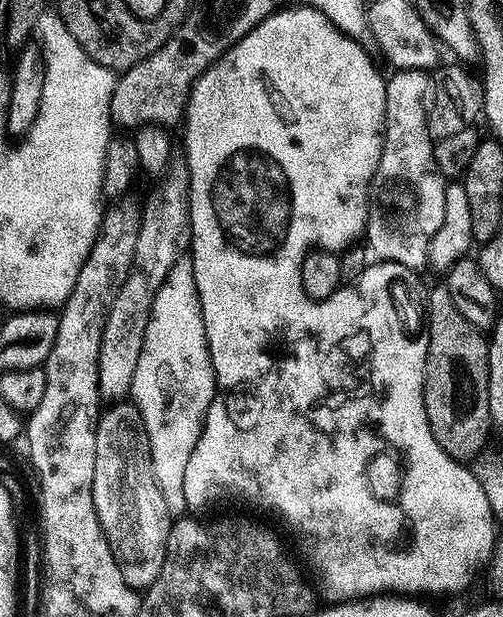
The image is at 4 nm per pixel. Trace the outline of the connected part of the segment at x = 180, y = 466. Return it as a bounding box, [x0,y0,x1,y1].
[138,262,218,516]

